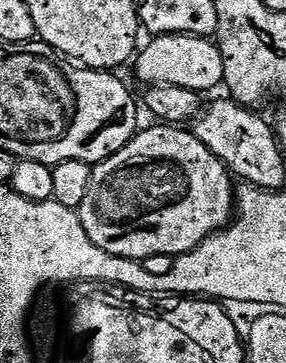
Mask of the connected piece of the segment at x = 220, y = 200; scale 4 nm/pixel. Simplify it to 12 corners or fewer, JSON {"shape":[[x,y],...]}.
{"shape":[[154,123],[93,166],[100,251],[175,258],[225,229],[236,185],[189,128]]}

